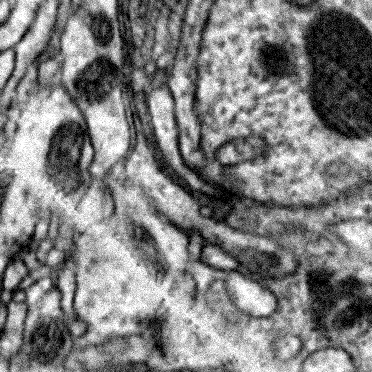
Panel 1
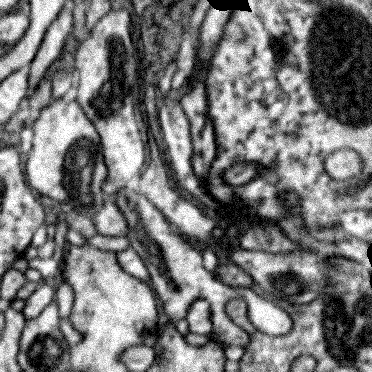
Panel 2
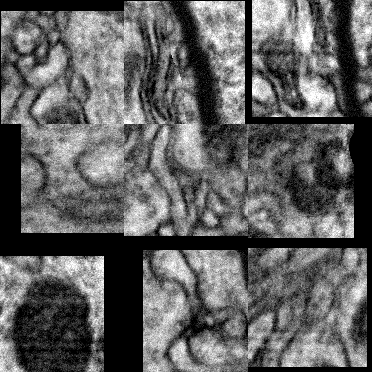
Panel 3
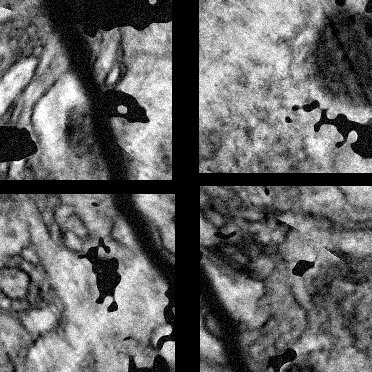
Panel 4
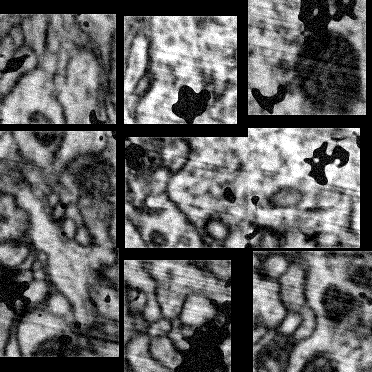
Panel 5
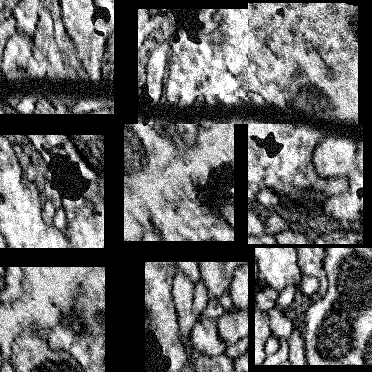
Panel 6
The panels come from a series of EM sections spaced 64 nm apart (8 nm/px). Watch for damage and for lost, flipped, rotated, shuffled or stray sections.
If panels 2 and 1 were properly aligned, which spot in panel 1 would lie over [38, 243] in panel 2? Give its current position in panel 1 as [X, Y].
[40, 234]

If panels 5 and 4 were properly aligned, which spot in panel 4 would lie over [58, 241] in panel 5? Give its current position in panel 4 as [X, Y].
[59, 252]

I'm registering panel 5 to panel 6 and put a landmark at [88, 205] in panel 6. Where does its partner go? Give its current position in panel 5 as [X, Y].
[107, 220]

